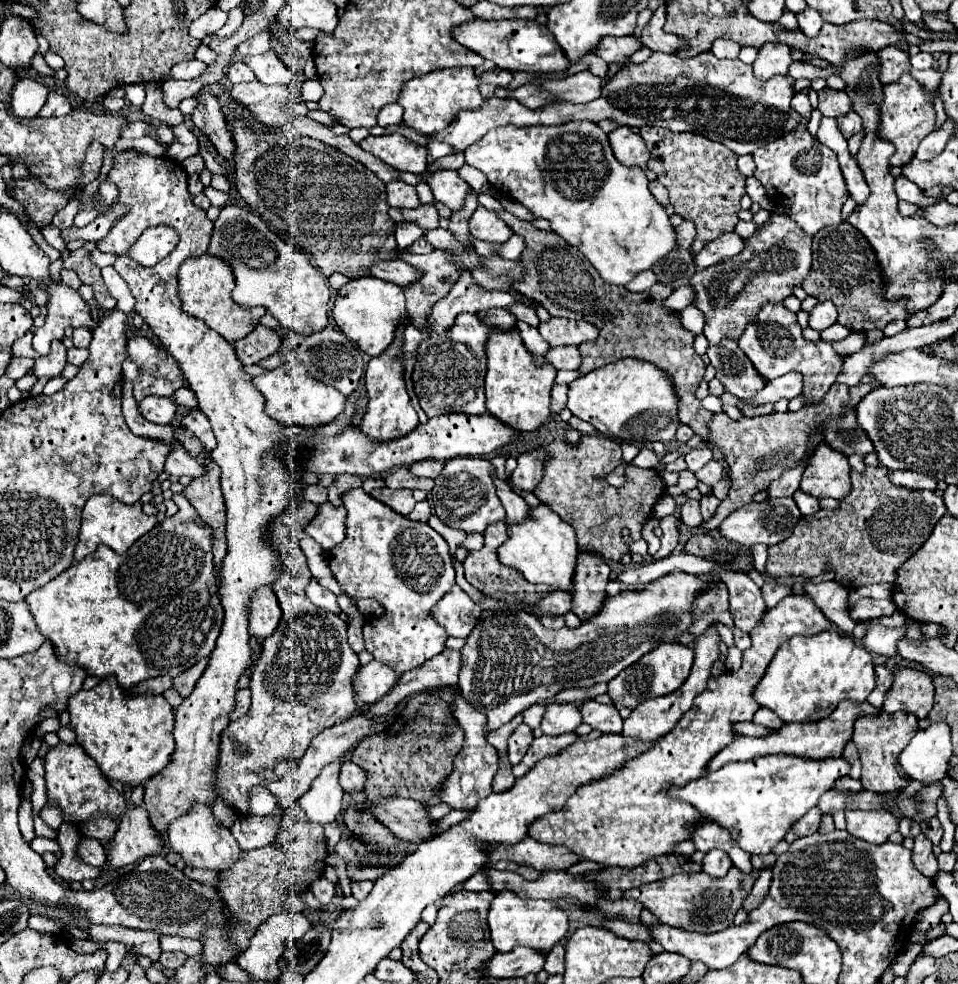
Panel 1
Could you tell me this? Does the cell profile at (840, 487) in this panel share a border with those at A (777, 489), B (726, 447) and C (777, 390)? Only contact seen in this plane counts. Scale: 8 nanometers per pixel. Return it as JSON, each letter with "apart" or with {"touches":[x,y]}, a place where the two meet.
{"A":{"touches":[801,477]},"B":{"touches":[834,450]},"C":"apart"}

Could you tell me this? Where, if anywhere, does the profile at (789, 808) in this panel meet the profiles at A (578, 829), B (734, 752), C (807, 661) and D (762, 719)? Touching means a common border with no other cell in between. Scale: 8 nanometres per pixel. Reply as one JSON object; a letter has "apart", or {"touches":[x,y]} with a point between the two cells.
{"A":{"touches":[684,800]},"B":{"touches":[774,754]},"C":"apart","D":"apart"}

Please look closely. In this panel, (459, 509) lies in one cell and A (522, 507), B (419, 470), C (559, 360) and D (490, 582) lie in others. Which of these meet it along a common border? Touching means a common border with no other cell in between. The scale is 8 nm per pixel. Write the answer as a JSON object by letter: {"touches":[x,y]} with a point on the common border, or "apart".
{"A":{"touches":[498,496]},"B":{"touches":[441,471]},"C":"apart","D":{"touches":[491,523]}}

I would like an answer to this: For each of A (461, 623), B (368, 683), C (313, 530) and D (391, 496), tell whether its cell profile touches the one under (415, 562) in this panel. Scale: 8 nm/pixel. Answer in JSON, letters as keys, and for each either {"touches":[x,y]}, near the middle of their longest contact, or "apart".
{"A":{"touches":[435,605]},"B":{"touches":[387,666]},"C":{"touches":[345,533]},"D":{"touches":[387,505]}}

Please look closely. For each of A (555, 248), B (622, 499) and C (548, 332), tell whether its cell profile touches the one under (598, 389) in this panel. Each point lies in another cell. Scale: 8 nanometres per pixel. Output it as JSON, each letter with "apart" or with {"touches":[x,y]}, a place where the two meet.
{"A":{"touches":[656,366]},"B":{"touches":[608,436]},"C":"apart"}

